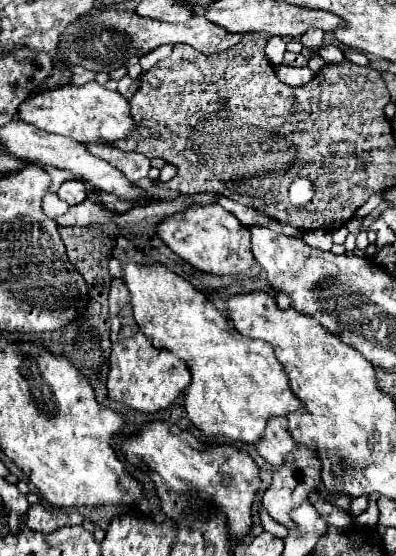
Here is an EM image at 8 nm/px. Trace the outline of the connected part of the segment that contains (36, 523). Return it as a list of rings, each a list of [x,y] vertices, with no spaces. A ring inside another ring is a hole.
[[[31,505],[27,511],[27,525],[43,535],[53,533],[69,523],[69,515],[63,509],[45,509],[44,505]]]

